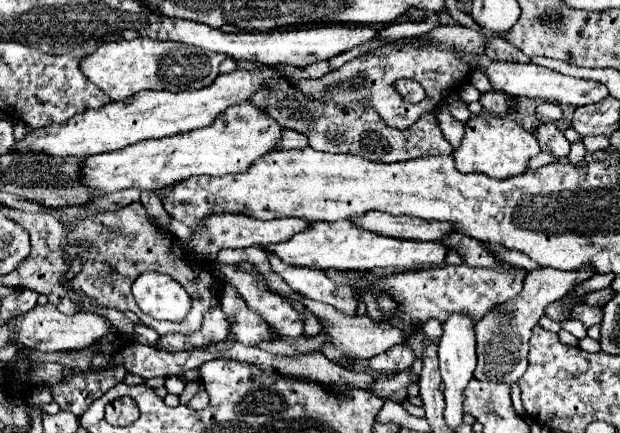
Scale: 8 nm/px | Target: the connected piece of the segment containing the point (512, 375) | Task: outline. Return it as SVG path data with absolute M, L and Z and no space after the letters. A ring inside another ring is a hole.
M540 268L540 270L530 272L516 300L508 304L500 304L500 308L494 308L492 312L488 312L488 316L480 320L480 324L474 326L476 354L478 354L478 366L474 370L476 380L490 380L490 382L496 380L496 382L506 382L506 384L516 382L526 370L530 330L544 316L544 308L560 300L568 290L572 290L578 282L590 278L592 274L594 272L560 272L556 268Z

